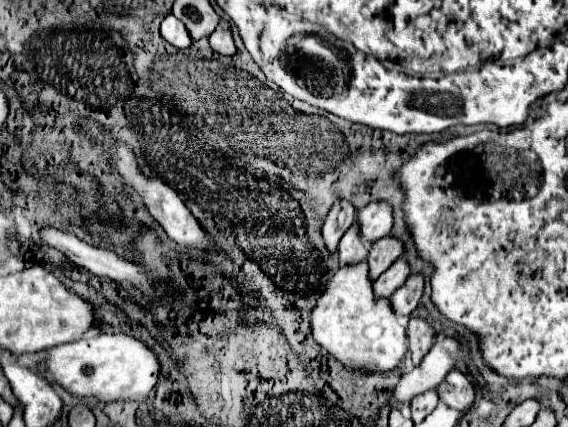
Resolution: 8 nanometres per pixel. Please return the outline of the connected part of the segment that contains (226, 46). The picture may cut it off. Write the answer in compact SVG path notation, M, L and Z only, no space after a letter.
M221 20L217 30L209 36L209 44L215 52L223 54L223 56L233 56L235 54L235 44L233 44L233 38L231 38L231 28L229 28L229 22Z

